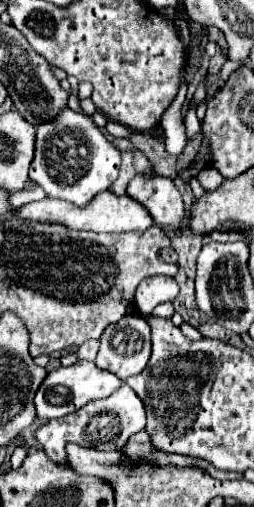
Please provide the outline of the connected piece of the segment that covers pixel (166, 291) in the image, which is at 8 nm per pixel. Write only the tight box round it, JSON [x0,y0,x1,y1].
[134,275,178,317]

